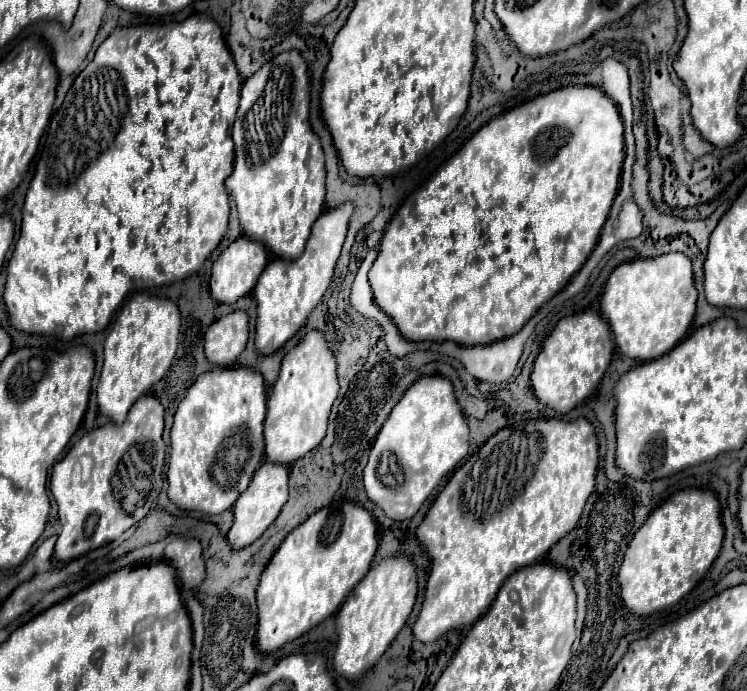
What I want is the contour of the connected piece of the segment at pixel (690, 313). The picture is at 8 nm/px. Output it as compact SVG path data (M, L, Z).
M670 252L658 258L620 264L604 286L600 310L610 322L618 350L628 358L646 362L668 354L686 338L694 320L696 298L692 260L680 252Z

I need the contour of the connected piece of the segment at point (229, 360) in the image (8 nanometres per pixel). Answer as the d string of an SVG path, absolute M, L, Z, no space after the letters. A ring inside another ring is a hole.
M236 310L212 322L206 330L204 352L210 364L232 366L248 342L248 314Z

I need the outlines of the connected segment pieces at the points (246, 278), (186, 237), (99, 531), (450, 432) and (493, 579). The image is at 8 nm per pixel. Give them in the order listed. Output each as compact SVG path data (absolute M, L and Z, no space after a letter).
M248 236L236 238L228 248L222 250L218 260L212 264L212 276L210 276L212 298L222 304L234 304L238 298L250 294L266 264L268 264L268 248L262 242L254 242Z
M194 14L184 22L172 24L152 24L152 26L118 26L112 34L100 44L94 54L94 60L78 74L70 92L64 98L62 108L52 116L46 132L46 158L38 158L34 180L26 192L24 200L24 218L20 238L14 246L12 260L8 264L8 278L4 290L4 304L10 314L12 324L28 334L50 334L64 340L74 338L76 334L96 334L102 332L112 314L120 304L134 292L148 288L164 286L176 280L184 280L196 272L210 252L220 244L228 230L228 192L224 180L232 174L234 148L232 148L232 124L238 112L242 78L234 66L234 58L222 38L220 26L206 14Z
M144 394L134 402L122 426L108 422L92 430L80 442L76 442L66 452L66 456L52 468L50 492L58 504L58 518L62 524L54 548L54 556L60 562L74 560L86 554L88 550L96 550L120 538L126 530L130 530L134 524L146 518L150 506L154 504L154 500L162 490L162 470L164 470L164 454L166 454L162 432L164 432L164 408L156 396Z
M424 376L416 380L394 406L378 432L368 464L364 488L368 498L392 520L410 520L440 480L450 474L468 454L468 424L456 400L452 380Z
M528 420L498 430L480 450L462 464L418 526L416 536L432 556L432 570L414 636L434 642L448 630L474 624L494 602L502 582L518 568L538 562L560 538L572 532L582 516L588 496L594 492L598 468L598 438L594 426L584 420Z

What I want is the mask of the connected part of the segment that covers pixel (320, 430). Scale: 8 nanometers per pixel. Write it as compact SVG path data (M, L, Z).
M310 330L284 356L284 368L280 366L280 376L270 390L268 412L264 420L266 458L270 462L280 462L288 466L320 446L326 436L330 408L338 396L336 370L338 360L332 352L330 342L320 330Z

